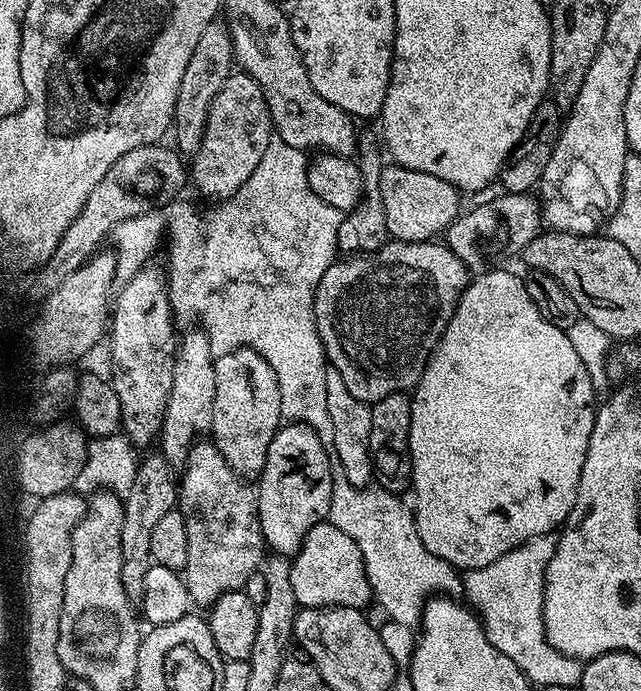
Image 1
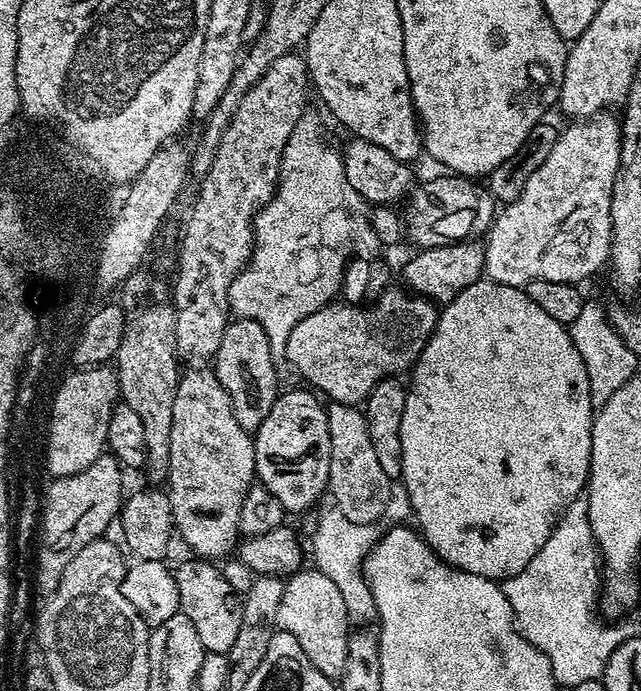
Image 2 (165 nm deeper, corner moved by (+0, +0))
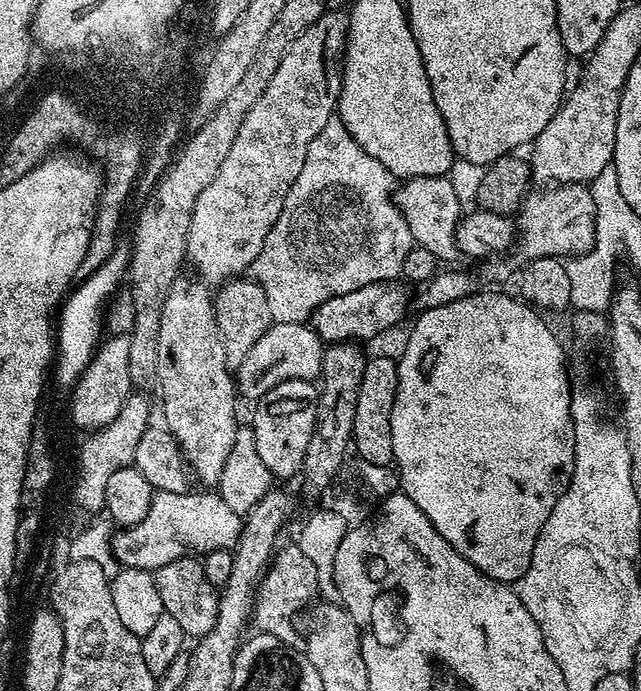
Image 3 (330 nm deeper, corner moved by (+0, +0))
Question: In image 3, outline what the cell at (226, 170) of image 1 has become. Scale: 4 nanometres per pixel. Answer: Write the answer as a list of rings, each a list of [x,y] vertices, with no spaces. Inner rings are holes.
[[[326,14],[318,22],[314,22],[309,28],[302,30],[302,34],[298,34],[298,38],[294,38],[290,50],[286,50],[286,58],[282,58],[282,62],[278,62],[278,71],[274,73],[274,78],[270,78],[270,86],[266,86],[262,98],[258,98],[258,102],[254,102],[250,114],[246,114],[242,126],[238,126],[238,135],[234,137],[234,143],[231,144],[230,151],[226,153],[226,159],[222,161],[218,174],[214,174],[210,186],[206,186],[206,190],[202,190],[202,194],[198,194],[198,202],[194,202],[194,214],[190,218],[190,230],[186,238],[186,250],[188,251],[186,260],[189,265],[193,264],[196,267],[197,274],[195,273],[195,275],[201,281],[212,286],[220,286],[227,281],[243,277],[251,269],[254,258],[258,258],[258,254],[266,242],[266,234],[270,234],[274,222],[278,222],[278,214],[282,214],[282,206],[286,202],[286,194],[290,194],[290,186],[294,186],[294,178],[298,178],[299,172],[302,171],[302,162],[306,162],[306,150],[310,146],[310,142],[320,133],[322,126],[326,126],[326,122],[333,119],[334,88],[333,85],[332,88],[328,85],[328,64],[324,61],[324,55],[328,52],[328,32],[334,31],[335,28],[343,29],[345,24],[346,20],[343,15]]]

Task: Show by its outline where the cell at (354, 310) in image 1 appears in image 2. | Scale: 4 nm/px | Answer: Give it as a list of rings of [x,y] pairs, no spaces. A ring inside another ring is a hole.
[[[399,287],[386,289],[365,312],[352,302],[329,302],[314,314],[302,318],[302,322],[298,322],[294,330],[290,330],[290,338],[282,353],[283,359],[288,359],[293,370],[302,379],[309,380],[313,385],[308,384],[313,389],[319,393],[325,392],[329,401],[363,405],[380,380],[399,377],[416,365],[416,359],[420,357],[426,342],[432,337],[432,331],[436,329],[437,305],[429,297],[417,294],[407,287]]]

